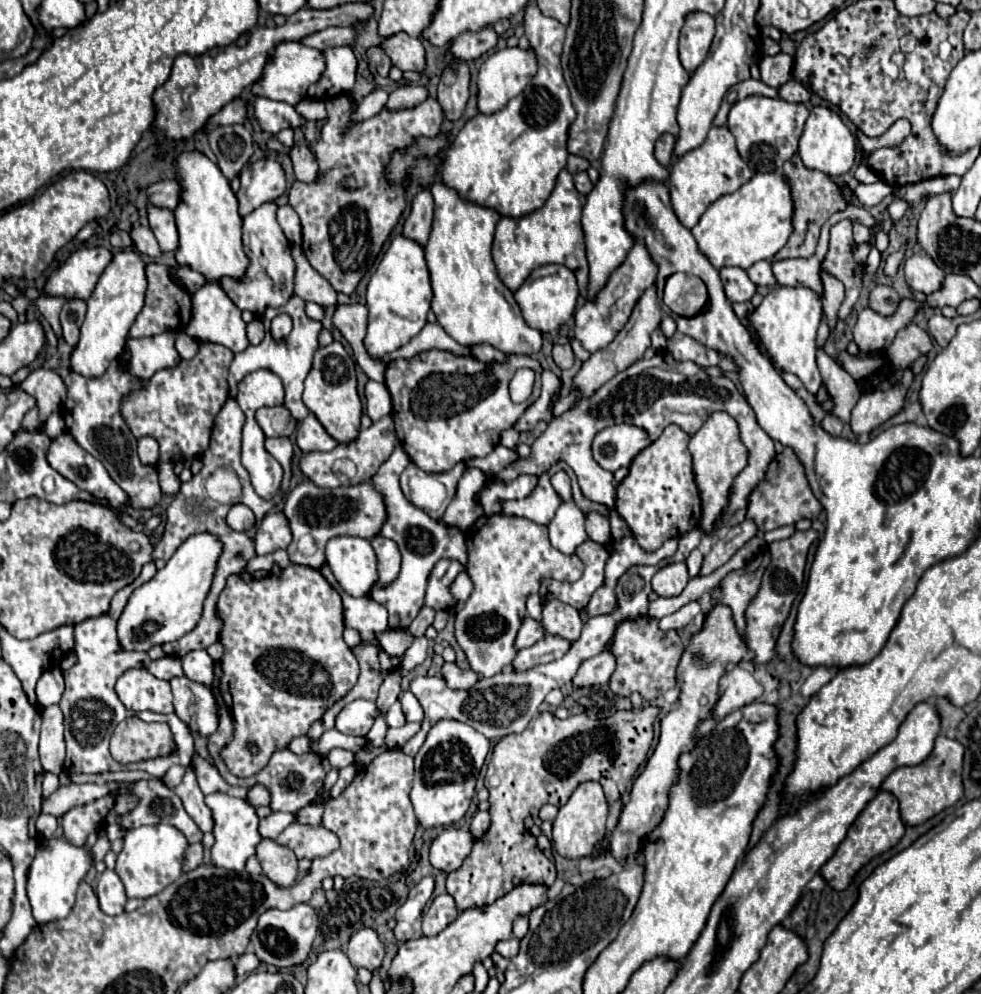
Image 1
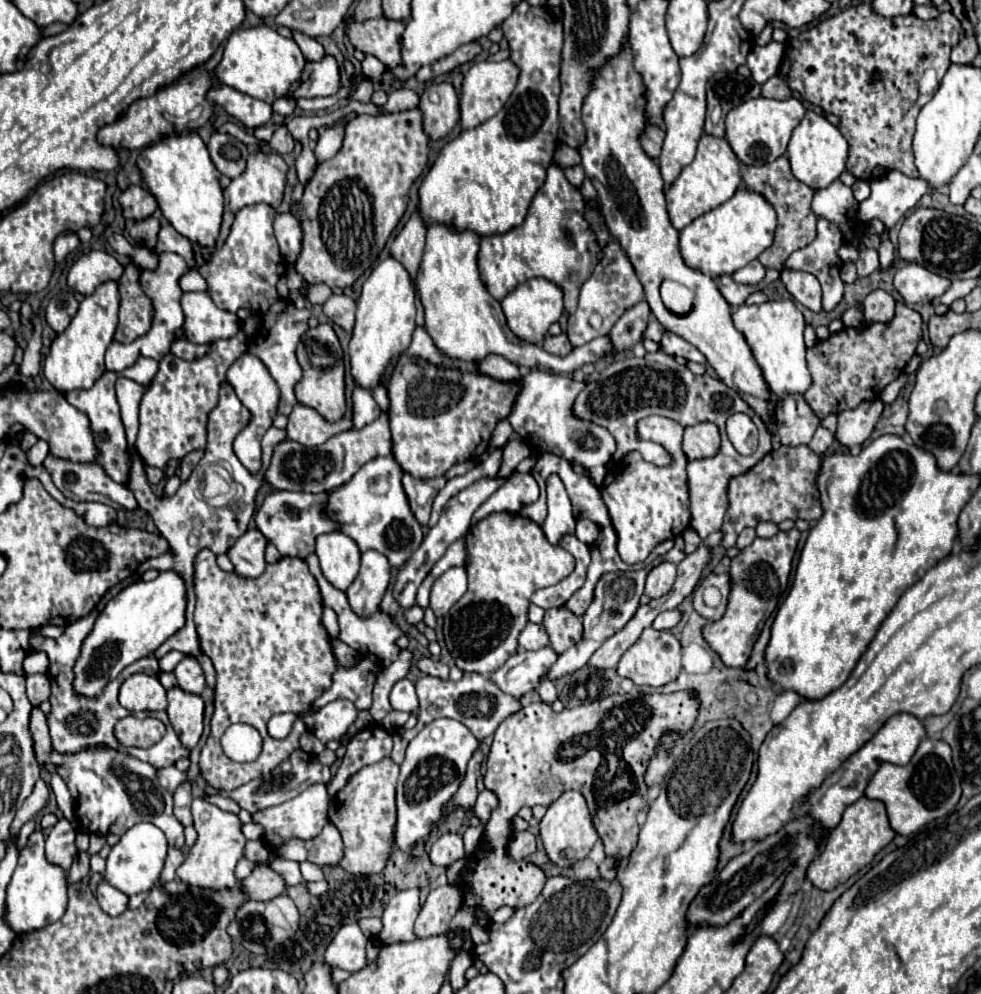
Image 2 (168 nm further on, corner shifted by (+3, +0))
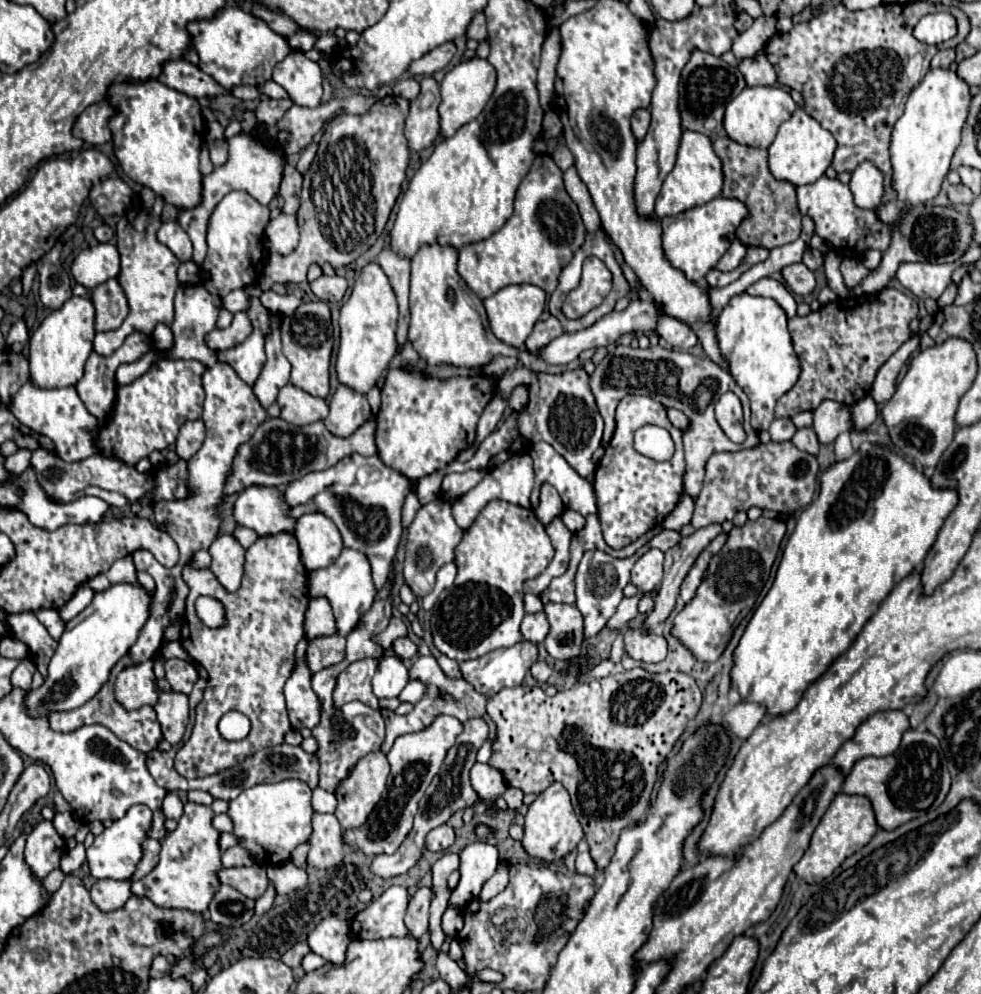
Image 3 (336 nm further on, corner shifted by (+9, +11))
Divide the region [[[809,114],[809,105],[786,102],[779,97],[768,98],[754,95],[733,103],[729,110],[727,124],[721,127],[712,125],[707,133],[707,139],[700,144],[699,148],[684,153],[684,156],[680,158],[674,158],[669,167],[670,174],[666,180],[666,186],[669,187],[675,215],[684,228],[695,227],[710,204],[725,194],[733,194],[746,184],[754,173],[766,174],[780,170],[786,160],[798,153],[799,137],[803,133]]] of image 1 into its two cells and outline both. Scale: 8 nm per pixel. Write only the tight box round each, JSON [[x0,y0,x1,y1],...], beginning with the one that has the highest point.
[[726,95,809,174],[666,125,754,229]]

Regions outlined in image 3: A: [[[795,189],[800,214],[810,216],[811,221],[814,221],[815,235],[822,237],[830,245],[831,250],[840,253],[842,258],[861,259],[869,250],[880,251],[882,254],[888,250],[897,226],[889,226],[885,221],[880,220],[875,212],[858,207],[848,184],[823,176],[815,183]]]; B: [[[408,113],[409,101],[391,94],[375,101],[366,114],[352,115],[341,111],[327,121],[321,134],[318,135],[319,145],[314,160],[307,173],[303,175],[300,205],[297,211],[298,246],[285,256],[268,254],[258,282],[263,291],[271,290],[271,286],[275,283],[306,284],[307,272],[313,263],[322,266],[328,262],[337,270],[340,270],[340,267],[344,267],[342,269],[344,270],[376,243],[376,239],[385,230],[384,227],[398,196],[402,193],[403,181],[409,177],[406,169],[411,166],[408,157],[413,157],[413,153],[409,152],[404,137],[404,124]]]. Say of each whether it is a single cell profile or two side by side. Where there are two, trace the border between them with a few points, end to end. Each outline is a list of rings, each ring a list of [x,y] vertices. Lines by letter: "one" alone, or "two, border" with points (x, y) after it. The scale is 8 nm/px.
A: one
B: one

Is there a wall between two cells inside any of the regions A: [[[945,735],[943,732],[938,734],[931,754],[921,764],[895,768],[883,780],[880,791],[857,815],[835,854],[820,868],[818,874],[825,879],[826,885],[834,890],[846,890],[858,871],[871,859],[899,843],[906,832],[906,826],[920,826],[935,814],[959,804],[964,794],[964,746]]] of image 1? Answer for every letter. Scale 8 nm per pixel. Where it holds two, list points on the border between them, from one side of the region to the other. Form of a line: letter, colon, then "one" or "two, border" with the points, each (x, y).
A: two, border (880, 789), (888, 791), (896, 799), (900, 819), (906, 825)

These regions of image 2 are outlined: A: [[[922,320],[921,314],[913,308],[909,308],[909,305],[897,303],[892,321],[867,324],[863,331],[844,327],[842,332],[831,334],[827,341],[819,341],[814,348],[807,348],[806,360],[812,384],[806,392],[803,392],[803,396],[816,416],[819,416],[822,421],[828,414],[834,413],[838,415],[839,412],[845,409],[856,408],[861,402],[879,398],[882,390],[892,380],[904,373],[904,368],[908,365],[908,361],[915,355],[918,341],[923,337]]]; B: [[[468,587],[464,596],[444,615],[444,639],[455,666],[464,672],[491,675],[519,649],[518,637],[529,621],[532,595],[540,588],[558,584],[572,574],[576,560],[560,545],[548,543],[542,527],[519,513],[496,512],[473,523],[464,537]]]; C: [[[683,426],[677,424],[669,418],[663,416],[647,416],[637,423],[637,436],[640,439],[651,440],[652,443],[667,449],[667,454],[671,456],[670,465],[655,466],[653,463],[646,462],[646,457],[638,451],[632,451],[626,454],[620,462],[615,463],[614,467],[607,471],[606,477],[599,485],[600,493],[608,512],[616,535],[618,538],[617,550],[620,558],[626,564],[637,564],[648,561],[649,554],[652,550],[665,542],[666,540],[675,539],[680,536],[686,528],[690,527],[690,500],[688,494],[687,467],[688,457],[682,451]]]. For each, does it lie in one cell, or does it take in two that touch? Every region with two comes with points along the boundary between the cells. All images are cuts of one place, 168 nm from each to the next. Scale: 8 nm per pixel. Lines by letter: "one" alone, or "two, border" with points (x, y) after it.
A: one
B: one
C: one

